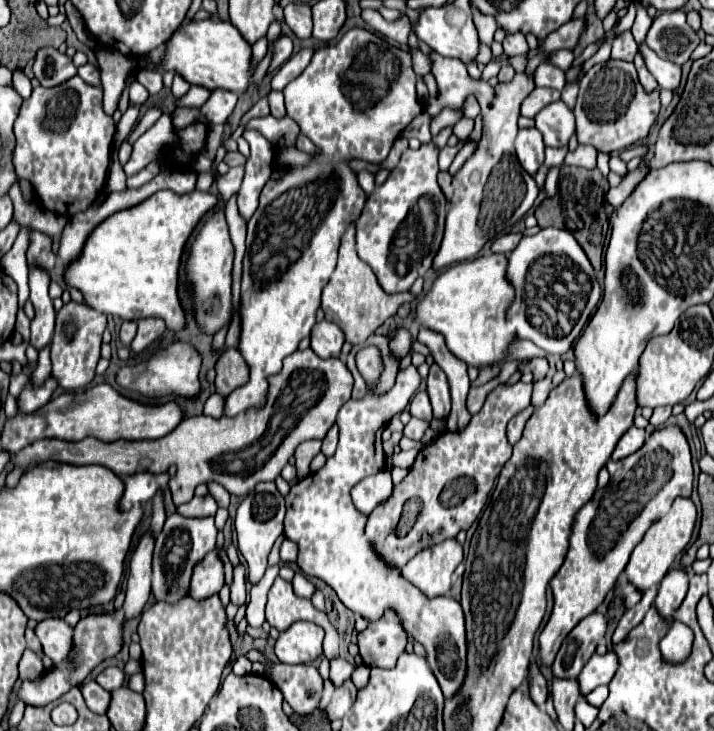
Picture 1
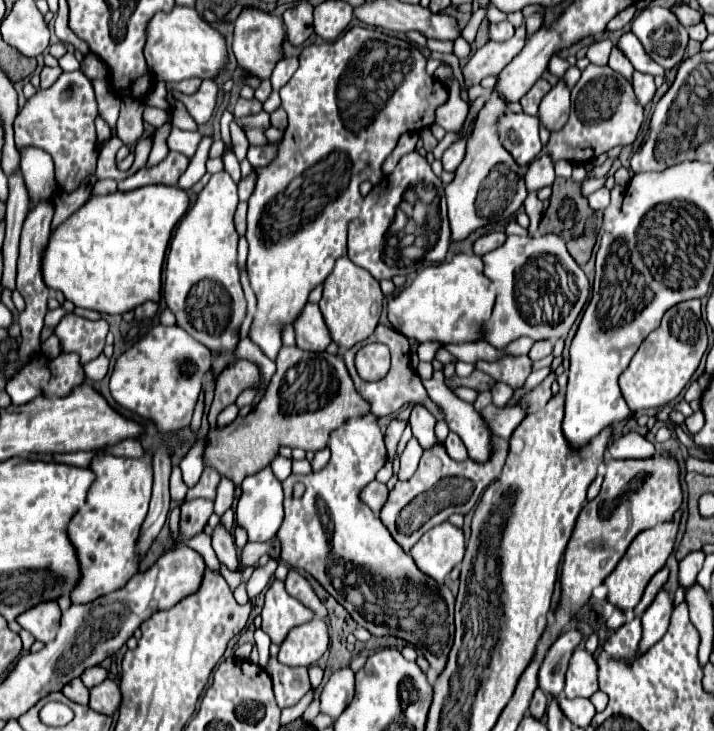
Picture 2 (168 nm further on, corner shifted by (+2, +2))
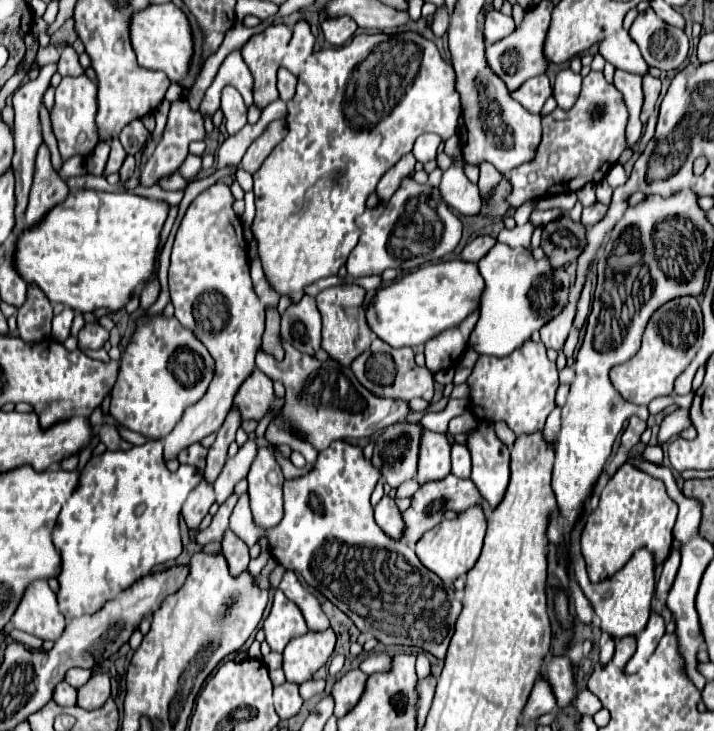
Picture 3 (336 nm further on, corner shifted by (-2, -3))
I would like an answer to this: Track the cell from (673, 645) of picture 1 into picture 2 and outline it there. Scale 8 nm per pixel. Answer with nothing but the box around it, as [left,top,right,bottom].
[636,590,672,656]

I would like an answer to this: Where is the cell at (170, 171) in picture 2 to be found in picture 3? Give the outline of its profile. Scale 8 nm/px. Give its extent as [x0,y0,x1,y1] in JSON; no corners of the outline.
[140,99,204,187]

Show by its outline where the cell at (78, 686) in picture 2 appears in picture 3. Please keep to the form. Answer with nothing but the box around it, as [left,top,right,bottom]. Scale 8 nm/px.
[54,681,78,705]

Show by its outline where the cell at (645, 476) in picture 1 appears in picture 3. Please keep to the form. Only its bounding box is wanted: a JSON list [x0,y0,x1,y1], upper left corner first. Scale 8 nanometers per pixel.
[582,463,678,583]

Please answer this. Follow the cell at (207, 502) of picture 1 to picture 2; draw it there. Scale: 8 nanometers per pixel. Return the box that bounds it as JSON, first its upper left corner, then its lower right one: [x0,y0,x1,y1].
[186,466,220,500]

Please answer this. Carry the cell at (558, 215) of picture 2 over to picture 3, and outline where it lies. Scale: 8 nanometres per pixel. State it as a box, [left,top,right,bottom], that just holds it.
[542,213,586,265]

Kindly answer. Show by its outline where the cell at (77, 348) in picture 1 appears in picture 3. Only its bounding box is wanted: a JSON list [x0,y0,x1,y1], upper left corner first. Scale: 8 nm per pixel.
[78,323,108,349]

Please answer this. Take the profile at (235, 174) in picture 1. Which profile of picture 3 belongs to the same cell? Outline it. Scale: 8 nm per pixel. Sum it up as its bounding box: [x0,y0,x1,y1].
[164,181,264,461]

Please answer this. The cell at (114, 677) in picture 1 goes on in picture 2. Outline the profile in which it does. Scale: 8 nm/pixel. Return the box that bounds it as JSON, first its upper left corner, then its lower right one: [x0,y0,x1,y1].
[80,666,108,688]

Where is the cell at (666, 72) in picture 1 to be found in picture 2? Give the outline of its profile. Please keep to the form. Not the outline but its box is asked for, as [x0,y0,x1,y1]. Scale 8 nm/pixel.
[616,32,664,76]

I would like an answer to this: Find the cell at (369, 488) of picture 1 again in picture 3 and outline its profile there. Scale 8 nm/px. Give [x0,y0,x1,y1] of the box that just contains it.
[374,495,402,539]

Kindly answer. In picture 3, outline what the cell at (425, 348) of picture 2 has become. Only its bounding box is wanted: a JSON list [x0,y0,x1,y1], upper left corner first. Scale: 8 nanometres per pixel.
[426,313,478,373]

